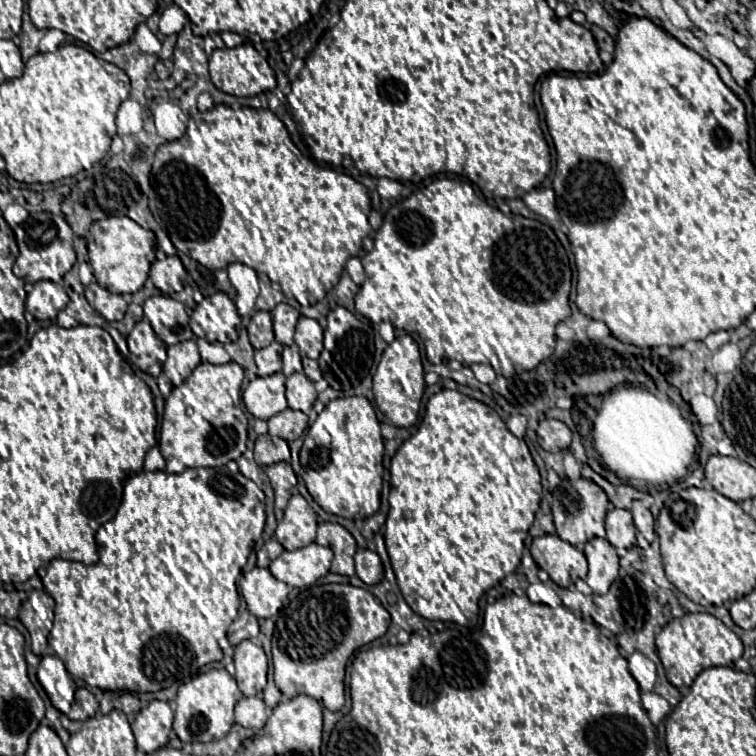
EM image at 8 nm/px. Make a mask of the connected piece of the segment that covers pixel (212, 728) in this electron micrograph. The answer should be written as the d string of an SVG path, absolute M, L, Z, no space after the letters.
M210 670L196 676L194 680L182 684L176 696L176 714L174 714L174 732L186 742L214 742L224 738L234 724L234 706L242 698L236 680L224 670Z

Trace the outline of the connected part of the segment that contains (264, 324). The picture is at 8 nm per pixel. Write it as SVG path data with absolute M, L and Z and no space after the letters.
M258 310L250 324L248 324L248 336L250 336L250 344L254 348L264 348L270 342L274 342L274 330L272 330L272 314L270 312L262 312Z

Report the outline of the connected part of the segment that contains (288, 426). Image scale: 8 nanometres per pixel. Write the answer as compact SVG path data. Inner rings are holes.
M286 408L284 412L278 412L268 420L268 428L272 436L280 436L286 442L290 442L290 440L300 438L306 432L308 416L300 410Z

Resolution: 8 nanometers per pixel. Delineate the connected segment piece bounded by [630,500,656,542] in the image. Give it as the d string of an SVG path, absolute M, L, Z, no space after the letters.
M636 500L632 504L632 510L630 510L633 516L634 524L638 528L638 532L648 540L648 542L653 542L656 538L656 533L654 531L654 517L650 514L648 508L642 506L640 500Z

